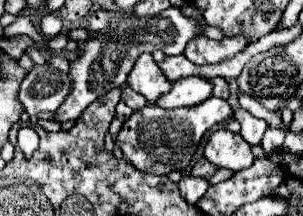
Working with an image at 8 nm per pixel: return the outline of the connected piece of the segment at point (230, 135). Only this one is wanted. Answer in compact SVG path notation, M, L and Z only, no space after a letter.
M226 128L212 132L204 148L204 156L218 168L230 168L234 172L248 168L254 162L254 154L242 136Z

